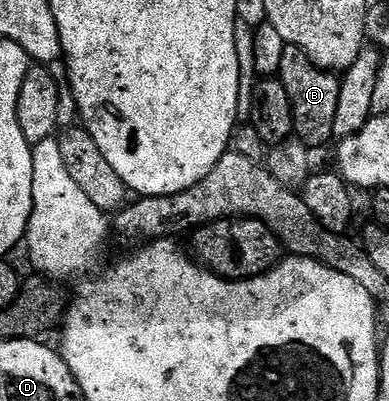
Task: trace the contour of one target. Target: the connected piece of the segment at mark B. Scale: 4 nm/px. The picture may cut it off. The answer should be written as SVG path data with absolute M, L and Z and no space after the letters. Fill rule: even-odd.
M285 46L282 53L282 65L280 66L280 74L278 80L285 87L286 94L290 99L290 109L292 110L292 129L295 138L307 145L309 149L316 147L324 147L328 142L334 139L334 116L338 109L338 93L340 92L340 79L331 71L324 71L318 65L314 65L310 61L310 57L306 57L306 53L302 53L302 49L297 47Z

